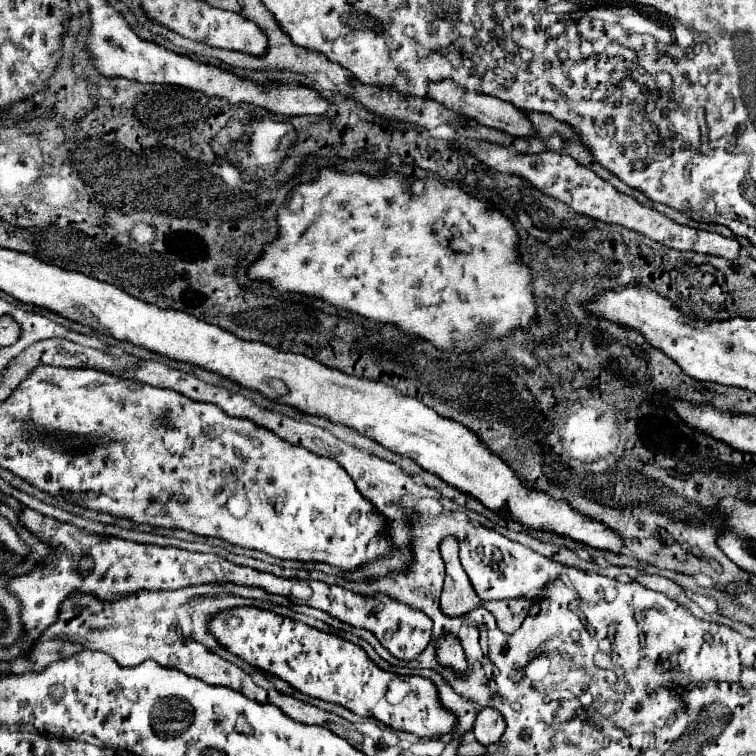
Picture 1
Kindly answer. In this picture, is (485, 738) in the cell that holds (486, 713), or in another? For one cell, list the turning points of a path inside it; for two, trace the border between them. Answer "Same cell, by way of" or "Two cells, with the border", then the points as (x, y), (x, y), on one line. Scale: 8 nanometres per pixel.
Same cell, by way of (487, 726)

